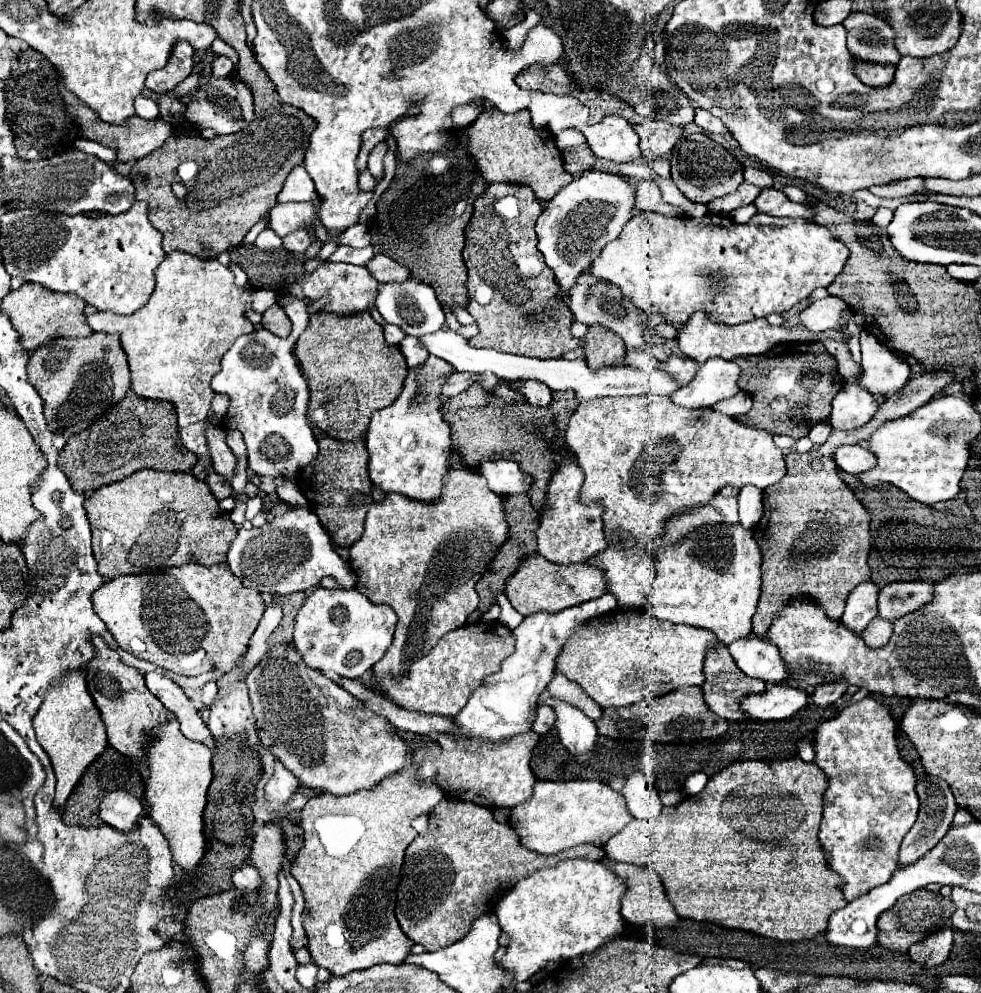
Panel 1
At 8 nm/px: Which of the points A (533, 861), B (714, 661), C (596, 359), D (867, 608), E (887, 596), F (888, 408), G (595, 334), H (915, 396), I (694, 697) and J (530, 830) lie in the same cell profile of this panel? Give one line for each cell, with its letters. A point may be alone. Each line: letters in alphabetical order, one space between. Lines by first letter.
A
B
C G
D
E
F H
I
J

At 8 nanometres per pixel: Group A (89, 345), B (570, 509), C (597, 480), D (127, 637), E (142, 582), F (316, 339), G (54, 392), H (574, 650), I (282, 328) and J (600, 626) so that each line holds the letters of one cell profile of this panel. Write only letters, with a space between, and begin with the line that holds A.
A G
B
C
D E
F
H J
I

